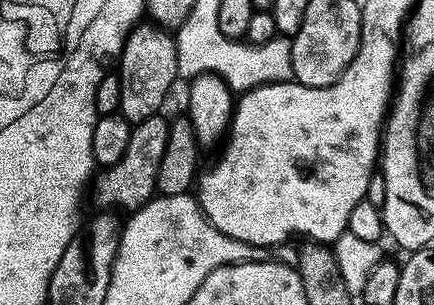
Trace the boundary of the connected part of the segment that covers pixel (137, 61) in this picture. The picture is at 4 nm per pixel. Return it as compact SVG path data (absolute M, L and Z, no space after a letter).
M143 21L132 27L119 52L117 74L121 81L118 114L127 118L132 125L150 115L160 114L162 107L159 106L166 101L179 75L179 45L176 36L154 21Z

